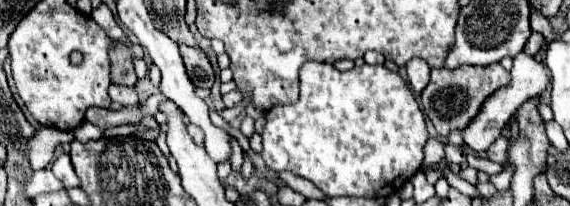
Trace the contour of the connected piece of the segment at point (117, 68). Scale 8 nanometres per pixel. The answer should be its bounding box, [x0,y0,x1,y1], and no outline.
[110,43,142,87]

